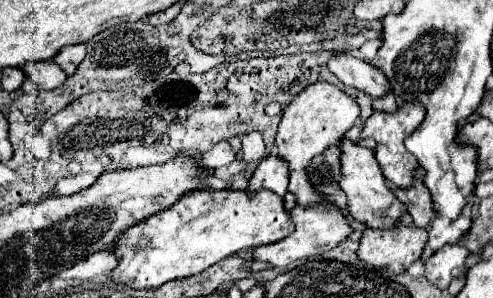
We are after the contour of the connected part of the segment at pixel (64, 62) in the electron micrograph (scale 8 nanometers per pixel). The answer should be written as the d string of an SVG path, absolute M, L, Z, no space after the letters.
M75 44L75 46L65 46L57 56L55 62L65 70L67 76L71 76L77 66L83 62L85 58L85 44Z

